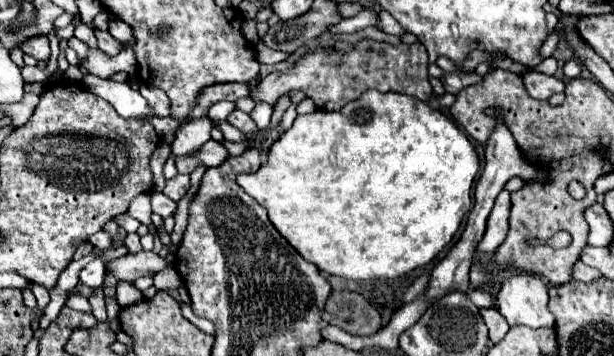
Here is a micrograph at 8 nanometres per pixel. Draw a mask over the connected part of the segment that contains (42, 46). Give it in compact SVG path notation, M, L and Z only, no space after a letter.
M46 36L28 38L26 42L20 44L20 48L22 48L22 52L32 54L36 60L48 60L50 58L50 44L48 44Z

